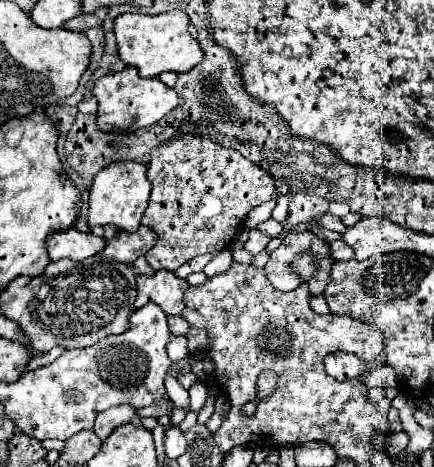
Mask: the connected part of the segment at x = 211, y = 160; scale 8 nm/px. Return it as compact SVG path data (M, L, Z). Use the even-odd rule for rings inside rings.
M190 134L174 136L152 150L148 180L152 182L152 194L142 224L158 236L156 246L146 254L154 270L176 270L200 254L222 252L234 240L248 212L272 200L276 192L274 178L252 160Z

